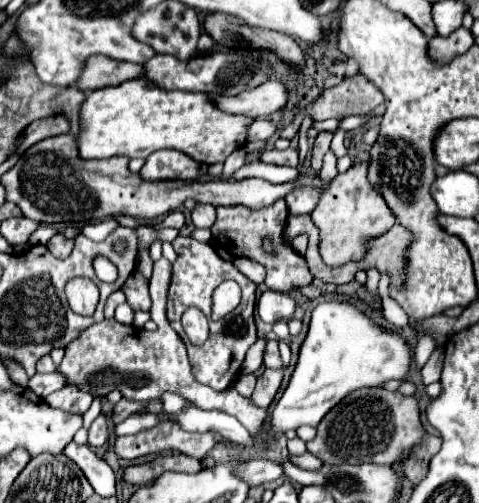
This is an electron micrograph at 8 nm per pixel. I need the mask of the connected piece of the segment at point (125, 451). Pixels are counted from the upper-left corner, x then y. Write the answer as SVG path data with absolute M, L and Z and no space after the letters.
M161 422L159 426L133 436L119 436L115 442L115 452L127 460L165 452L183 452L187 456L203 460L215 446L217 440L211 432L185 432L173 422Z

